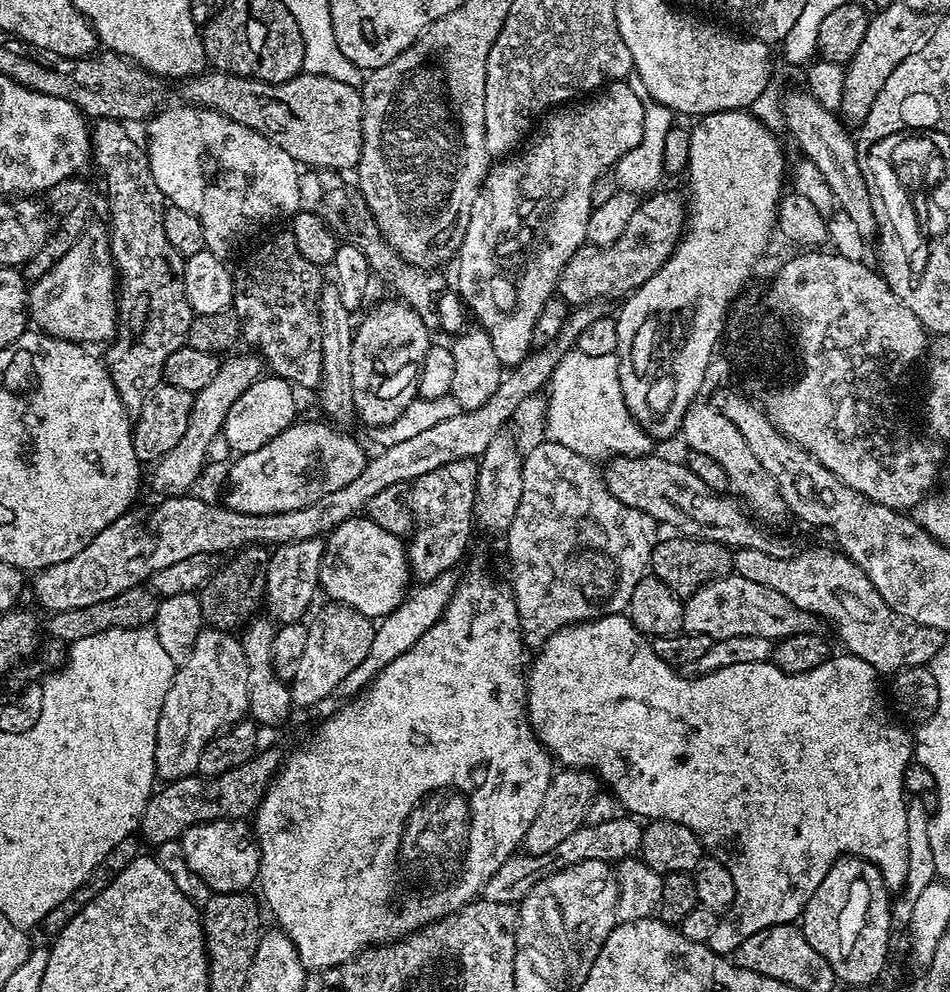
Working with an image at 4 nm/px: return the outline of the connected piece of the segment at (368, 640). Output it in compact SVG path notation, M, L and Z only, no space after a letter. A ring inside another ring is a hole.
M342 603L326 604L307 623L306 646L290 677L292 702L298 708L312 706L328 697L348 674L370 656L375 629L373 619Z

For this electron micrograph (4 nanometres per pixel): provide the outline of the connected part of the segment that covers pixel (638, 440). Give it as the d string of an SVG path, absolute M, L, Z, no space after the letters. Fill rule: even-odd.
M577 350L563 353L546 392L547 439L589 458L604 456L607 452L616 456L641 455L645 437L632 436L638 432L637 425L628 418L616 420L612 413L612 404L608 401L608 372L604 365L603 359Z

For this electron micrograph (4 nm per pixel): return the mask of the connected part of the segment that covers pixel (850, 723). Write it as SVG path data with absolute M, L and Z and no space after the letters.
M621 614L619 616L603 616L597 620L585 620L583 624L572 624L569 628L564 628L560 632L555 632L551 638L545 640L540 652L536 656L536 661L531 661L530 667L526 672L526 720L532 725L532 730L536 737L539 738L540 743L544 745L545 749L565 768L583 768L585 770L594 770L595 775L601 781L608 783L610 791L616 795L616 800L625 808L625 813L631 814L636 818L643 818L645 821L651 822L654 820L669 820L675 824L686 826L693 832L700 841L703 851L707 853L711 859L717 860L724 864L726 870L730 872L730 878L734 878L734 902L729 908L723 909L722 915L717 919L714 930L710 934L707 945L711 952L717 952L718 955L728 958L735 953L736 948L742 942L746 942L746 938L750 938L750 934L758 934L758 930L766 930L770 926L778 926L779 924L791 924L799 921L804 914L804 907L806 902L810 902L810 898L814 894L814 890L818 890L818 886L822 882L822 878L826 878L826 874L830 870L830 866L835 860L842 856L861 856L864 860L869 860L872 863L873 869L878 873L879 879L883 880L885 886L889 890L896 890L900 888L908 880L908 808L904 805L906 793L904 791L904 771L906 766L913 759L914 756L914 740L907 732L903 723L894 721L888 717L890 713L889 705L884 705L884 700L880 697L880 680L876 668L870 666L870 662L866 662L862 658L853 656L851 654L843 654L844 656L836 656L836 654L829 655L828 659L822 661L818 666L814 666L810 670L806 670L802 674L790 674L784 672L781 668L776 667L771 662L742 662L742 666L726 666L722 670L714 670L713 672L705 672L703 674L693 675L693 680L688 676L679 676L677 669L673 665L668 664L662 658L658 658L658 654L654 654L649 637L645 636L643 632L639 632L637 628L632 625L632 621L628 619L627 615Z

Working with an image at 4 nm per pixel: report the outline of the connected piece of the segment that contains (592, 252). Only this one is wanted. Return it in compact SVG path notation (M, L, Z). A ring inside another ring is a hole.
M652 194L645 204L637 203L622 234L612 244L600 247L585 243L560 272L558 296L568 306L604 302L607 296L620 296L640 288L670 258L686 223L686 204L676 196Z

